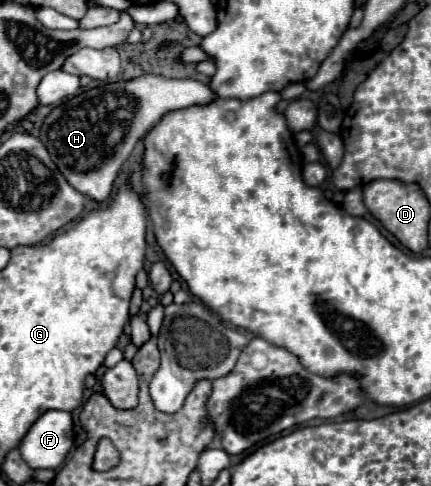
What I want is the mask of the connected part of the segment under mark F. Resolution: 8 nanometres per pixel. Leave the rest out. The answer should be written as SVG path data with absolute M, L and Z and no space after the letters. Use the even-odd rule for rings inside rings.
M62 410L44 412L20 444L24 462L36 470L60 468L74 446L72 414Z

